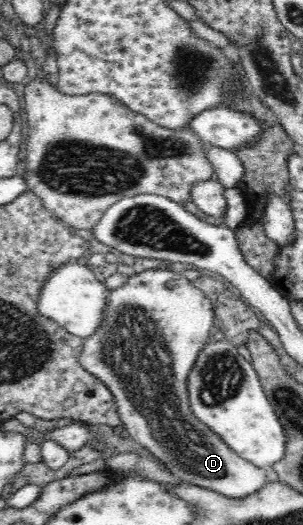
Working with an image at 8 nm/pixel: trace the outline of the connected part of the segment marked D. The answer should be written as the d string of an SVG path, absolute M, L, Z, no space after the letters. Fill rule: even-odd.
M143 270L128 277L124 285L109 291L103 321L92 336L83 339L78 364L94 374L112 392L121 424L136 443L150 450L182 483L211 489L240 499L256 493L266 483L266 469L242 459L218 434L202 424L190 410L186 377L209 337L215 331L213 306L205 294L186 277L172 270Z

